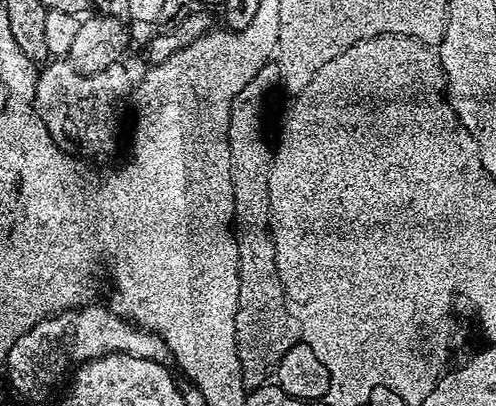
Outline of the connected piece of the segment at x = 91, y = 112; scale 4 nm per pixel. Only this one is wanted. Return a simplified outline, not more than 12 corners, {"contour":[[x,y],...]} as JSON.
{"contour":[[53,59],[33,111],[66,151],[97,153],[128,94],[118,63],[95,75]]}

